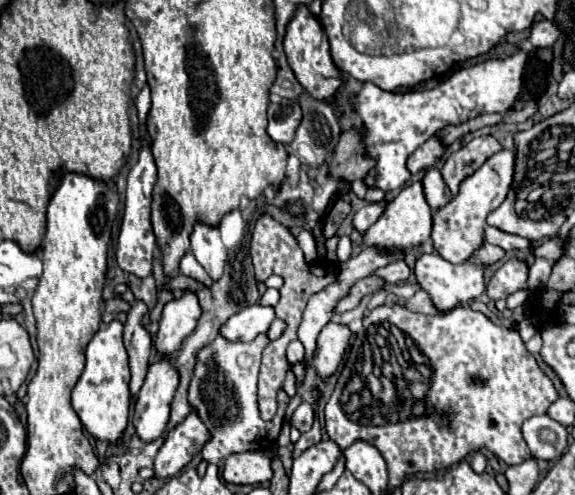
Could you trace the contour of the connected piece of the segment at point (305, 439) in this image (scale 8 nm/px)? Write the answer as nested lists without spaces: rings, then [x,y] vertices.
[[[315,416],[315,424],[311,426],[309,432],[301,434],[301,438],[295,442],[295,450],[293,450],[293,458],[297,458],[303,450],[307,450],[309,446],[317,444],[321,440],[321,424],[319,424],[319,418]]]

